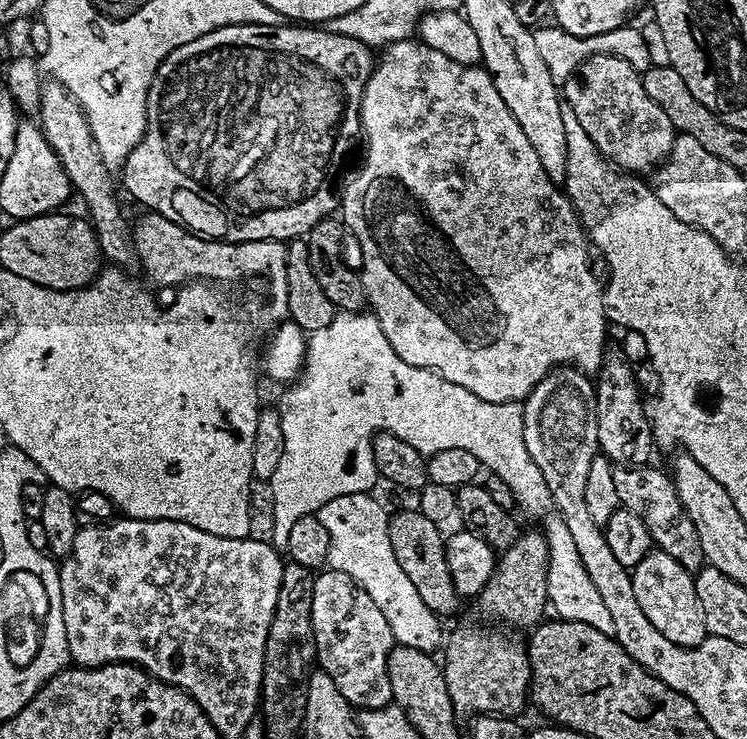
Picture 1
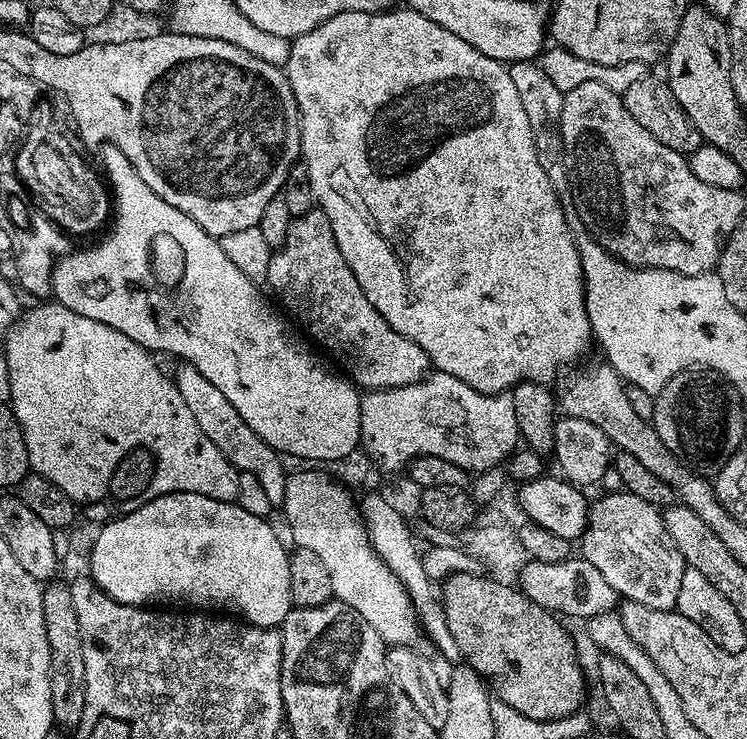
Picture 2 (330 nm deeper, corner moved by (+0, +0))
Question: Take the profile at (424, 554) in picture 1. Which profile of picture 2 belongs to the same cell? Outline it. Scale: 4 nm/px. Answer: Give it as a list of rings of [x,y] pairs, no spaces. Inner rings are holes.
[[[458,572],[443,581],[442,588],[446,623],[461,651],[463,663],[487,681],[495,699],[506,702],[506,706],[514,706],[518,714],[526,714],[526,718],[535,720],[557,720],[575,709],[572,707],[584,696],[586,673],[576,659],[572,635],[559,615],[538,606],[538,602],[525,596],[519,587],[493,580],[487,574]]]

